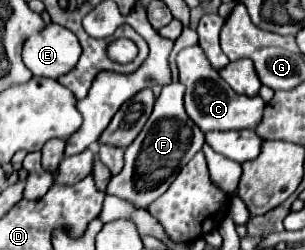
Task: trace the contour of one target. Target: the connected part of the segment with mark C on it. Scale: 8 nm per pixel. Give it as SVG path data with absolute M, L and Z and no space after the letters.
M187 47L177 55L177 67L179 67L179 81L187 87L185 91L185 109L187 115L195 121L195 125L207 133L207 131L231 131L231 129L255 129L259 121L263 119L263 99L257 97L245 97L237 95L227 87L223 77L209 65L207 57L203 55L201 47Z

